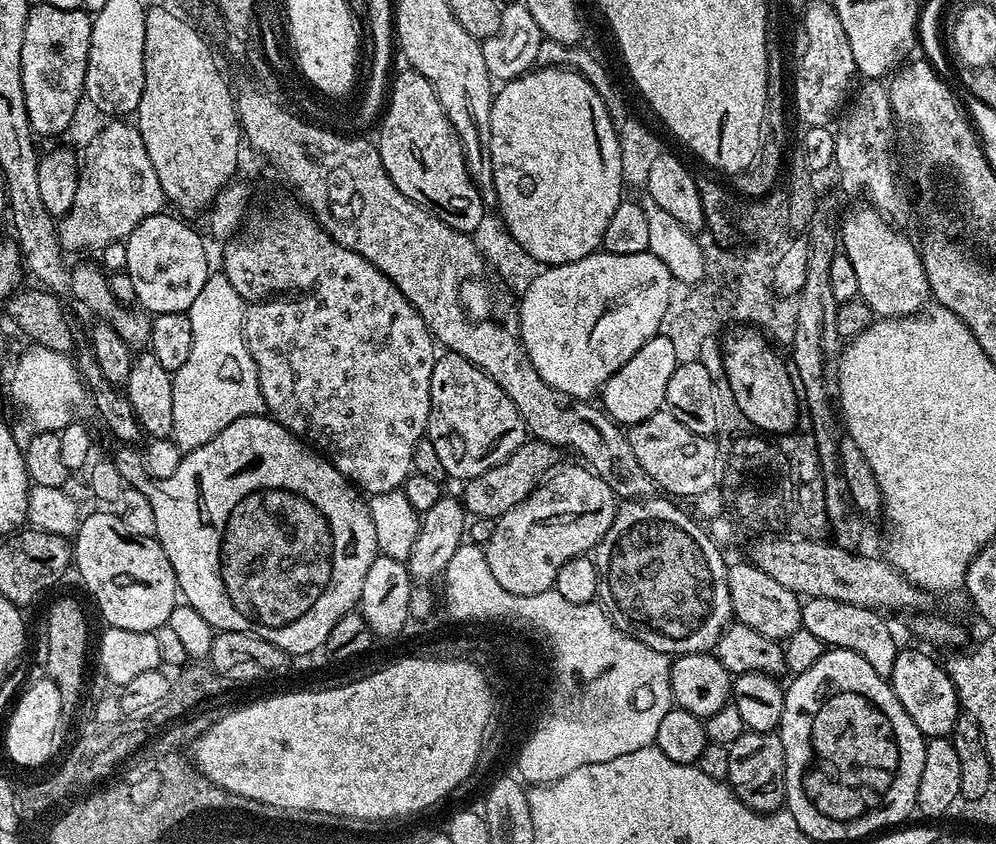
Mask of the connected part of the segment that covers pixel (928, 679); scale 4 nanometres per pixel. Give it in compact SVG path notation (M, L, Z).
M916 648L897 651L894 658L894 670L890 683L898 702L902 702L902 710L910 714L914 726L926 738L933 736L951 737L952 727L962 715L960 699L956 696L956 687L949 678L943 663Z

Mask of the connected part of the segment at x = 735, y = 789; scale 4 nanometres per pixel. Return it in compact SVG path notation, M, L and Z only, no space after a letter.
M746 730L734 743L728 745L728 753L730 754L730 770L726 783L731 788L732 793L755 812L767 814L781 811L786 804L784 798L786 754L782 750L779 735L776 732L749 732Z

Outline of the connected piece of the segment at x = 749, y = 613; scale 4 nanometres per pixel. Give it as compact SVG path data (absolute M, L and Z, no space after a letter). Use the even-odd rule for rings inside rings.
M747 559L744 560L738 561L737 564L734 562L728 564L728 585L733 617L739 623L750 626L750 630L758 630L758 634L766 638L781 642L789 640L802 627L801 597L795 592L786 590L782 582L774 582L770 574L766 574L755 564Z

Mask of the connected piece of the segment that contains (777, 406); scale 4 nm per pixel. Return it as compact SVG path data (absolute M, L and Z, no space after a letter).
M752 326L741 328L741 332L734 333L724 344L722 375L728 380L732 403L738 406L740 415L752 423L753 429L764 434L787 434L797 427L802 411L797 381L785 357L783 360L768 345L761 331Z

